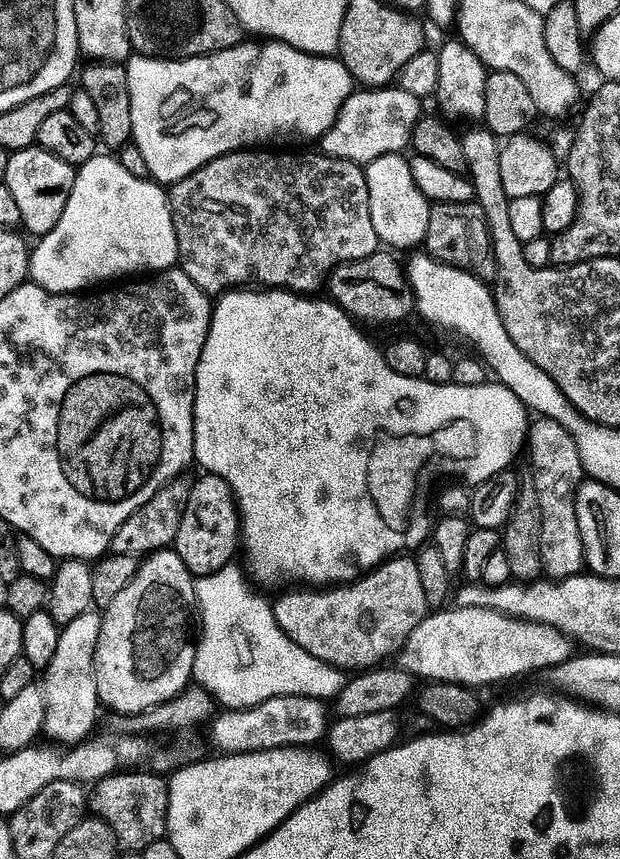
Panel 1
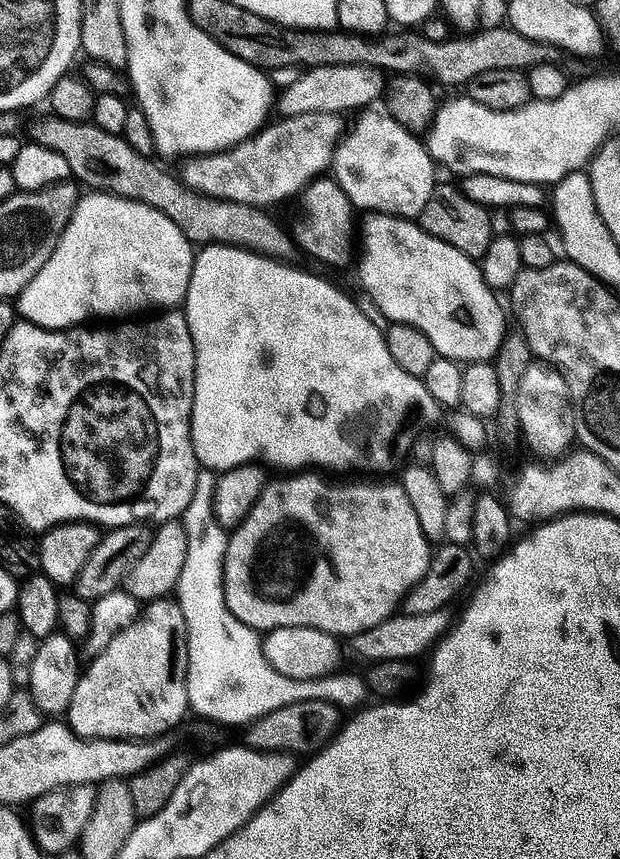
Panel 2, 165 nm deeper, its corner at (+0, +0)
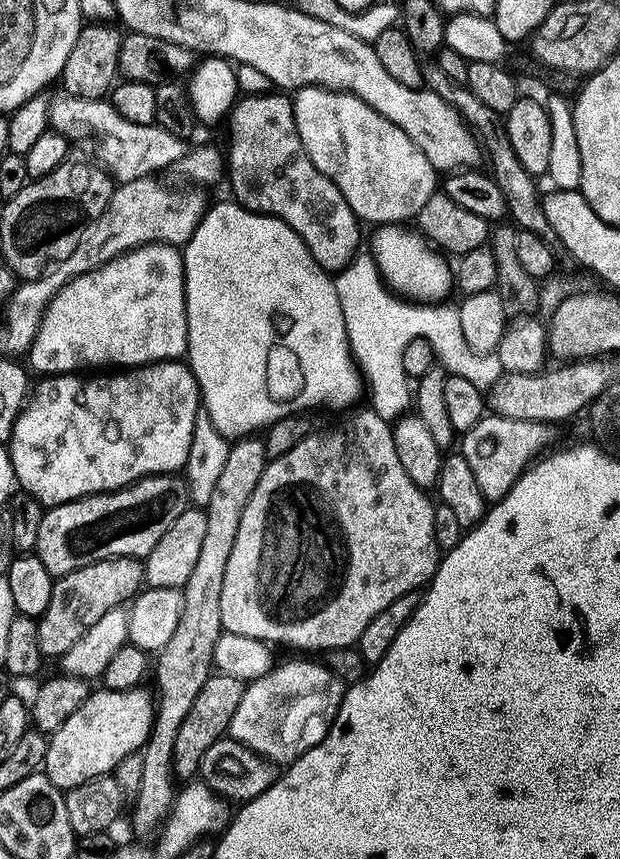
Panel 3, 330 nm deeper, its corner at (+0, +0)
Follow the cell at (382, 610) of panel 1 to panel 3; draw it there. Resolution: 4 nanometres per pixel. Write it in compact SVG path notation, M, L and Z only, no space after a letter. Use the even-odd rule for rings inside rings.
M366 410L342 421L333 432L308 436L301 444L294 446L294 450L285 456L275 457L269 463L262 474L262 482L258 482L258 490L254 490L254 498L250 498L250 506L246 506L246 514L242 514L238 543L234 546L230 566L226 566L226 586L222 586L222 622L225 633L262 640L269 646L289 644L292 648L301 648L304 654L327 654L339 648L356 648L362 634L370 627L370 622L374 622L382 610L394 606L398 598L419 593L431 584L442 559L440 547L434 538L436 508L428 501L429 493L410 482L410 474L406 474L398 458L392 430L391 423L384 421L373 410Z

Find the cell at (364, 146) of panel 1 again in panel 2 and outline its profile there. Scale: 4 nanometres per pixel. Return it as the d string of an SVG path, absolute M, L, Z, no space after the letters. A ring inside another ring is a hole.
M310 114L309 116L293 116L269 123L260 129L251 140L231 148L229 152L215 152L212 156L194 156L182 173L182 181L191 192L200 196L209 196L212 200L225 200L234 204L245 204L261 210L271 209L271 204L280 204L291 196L299 197L304 189L314 180L319 180L324 172L333 167L336 145L340 143L346 132L343 119L330 114Z

